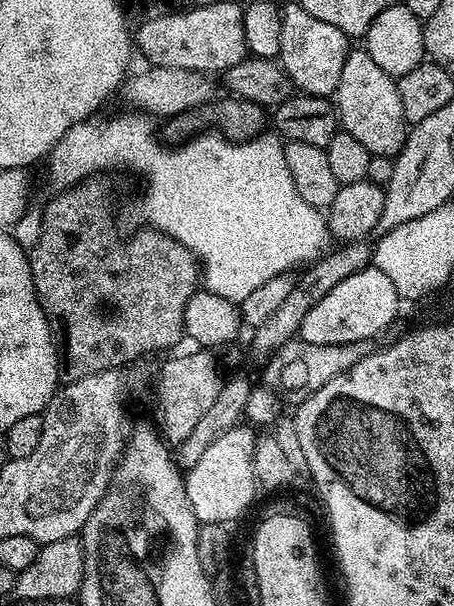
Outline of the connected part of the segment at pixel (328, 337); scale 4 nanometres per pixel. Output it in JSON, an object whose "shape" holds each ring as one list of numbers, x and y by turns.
{"shape":[[366,267,343,279,343,283,339,283,338,286,331,287,331,291,327,291,327,295,323,295,323,299,319,299,319,303,315,303,311,311,307,311,307,319,303,319,299,337,307,343,328,346,368,341,376,338,376,333,383,332,396,319,397,305,399,306,399,298,395,291,395,283,391,283,391,279,387,279,387,275,383,275,383,271,376,267]]}

